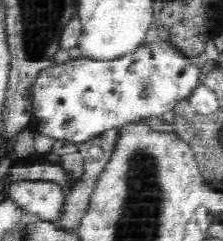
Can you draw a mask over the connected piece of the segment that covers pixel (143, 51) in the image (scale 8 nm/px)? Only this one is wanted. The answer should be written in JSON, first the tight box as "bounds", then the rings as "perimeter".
{"bounds":[33,40,200,143],"perimeter":[[[152,40],[148,43],[143,43],[138,49],[135,49],[132,53],[124,55],[120,59],[115,59],[114,61],[94,61],[92,59],[86,59],[80,57],[78,59],[71,59],[62,64],[54,64],[46,69],[43,69],[38,74],[38,77],[34,83],[33,90],[33,112],[35,115],[34,129],[42,135],[47,135],[55,140],[68,140],[72,143],[86,143],[98,135],[106,133],[112,129],[122,129],[130,125],[130,123],[138,123],[147,119],[160,119],[164,113],[172,113],[175,110],[176,105],[180,101],[188,100],[192,91],[200,85],[200,66],[196,62],[197,58],[188,57],[176,44],[168,42],[168,40]]]}

